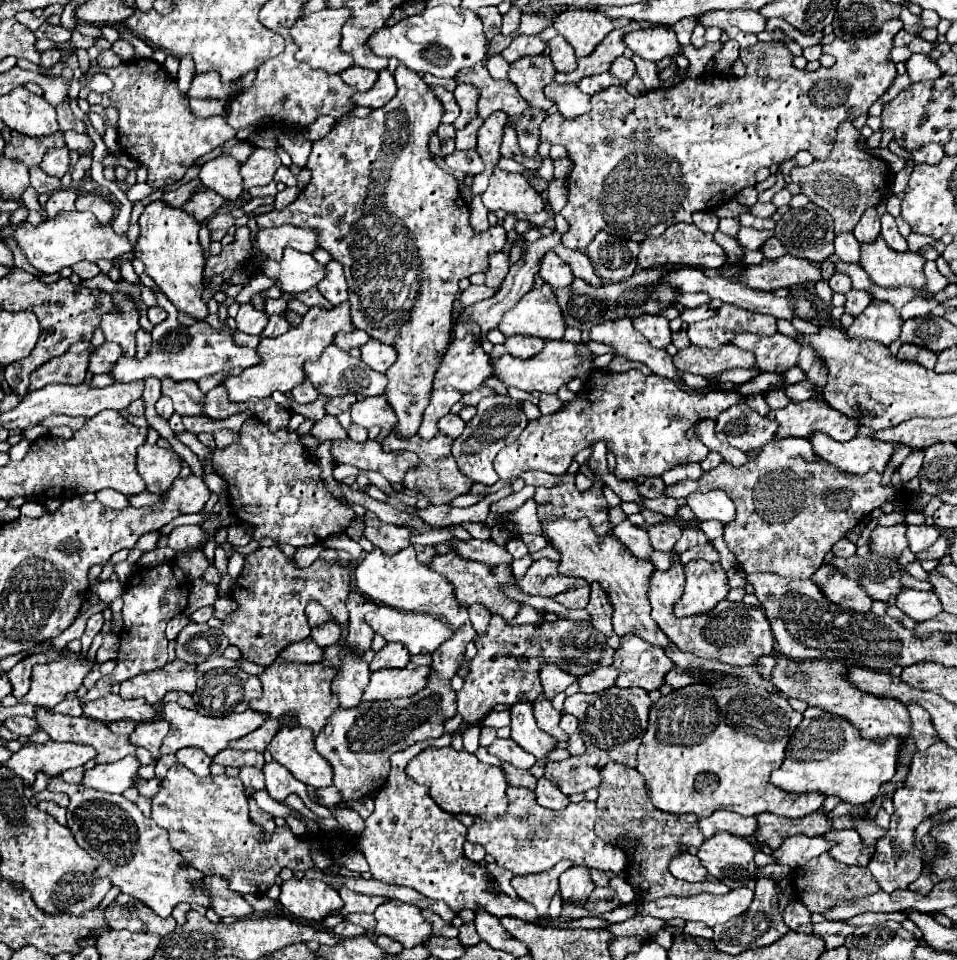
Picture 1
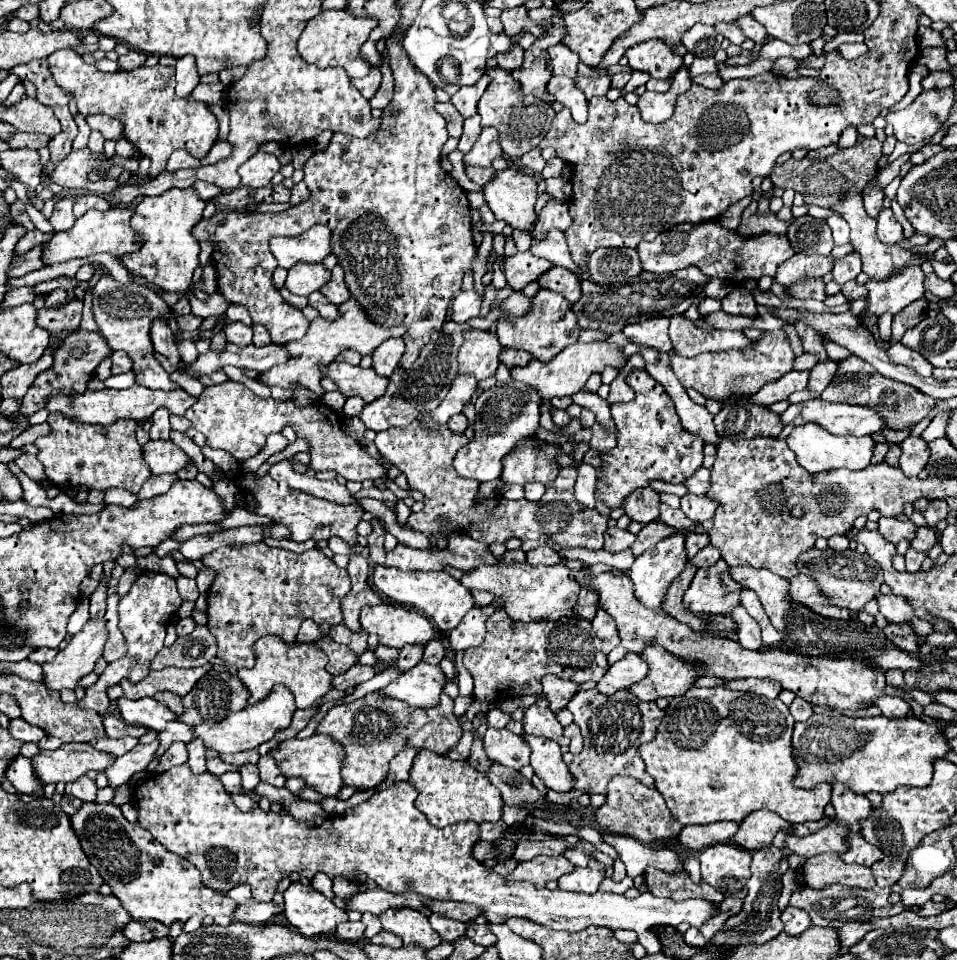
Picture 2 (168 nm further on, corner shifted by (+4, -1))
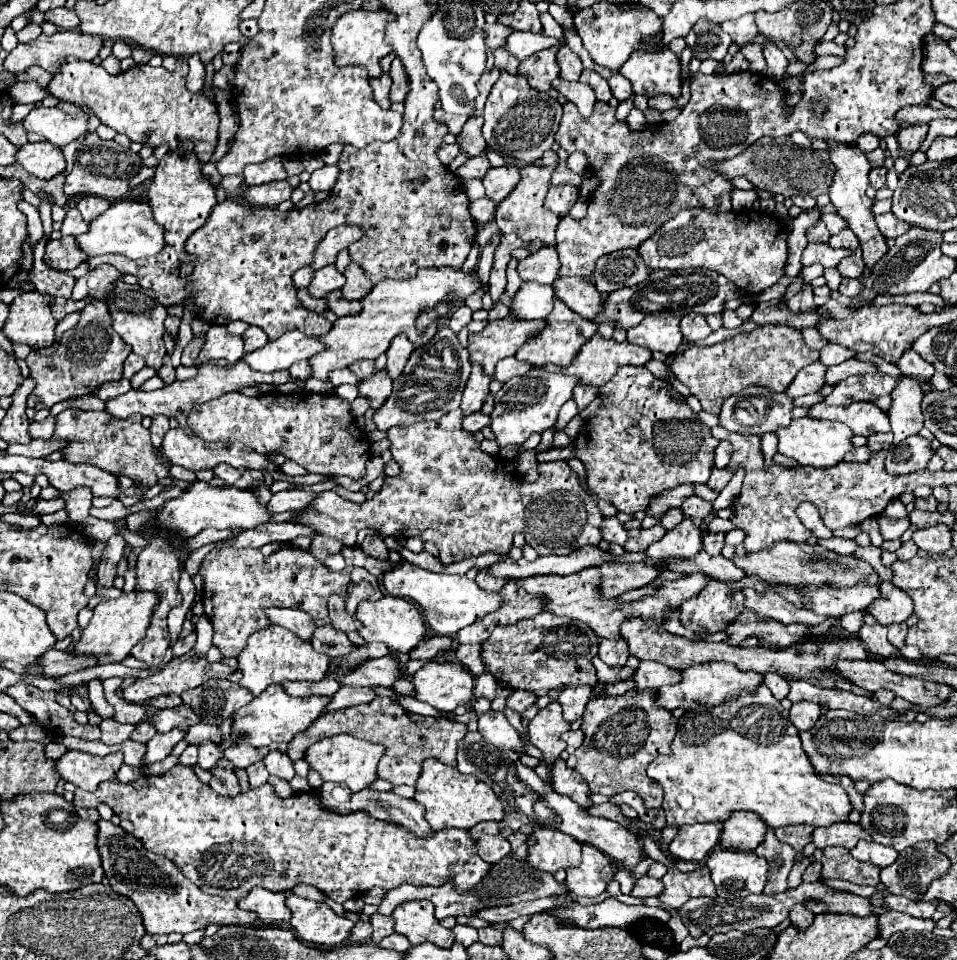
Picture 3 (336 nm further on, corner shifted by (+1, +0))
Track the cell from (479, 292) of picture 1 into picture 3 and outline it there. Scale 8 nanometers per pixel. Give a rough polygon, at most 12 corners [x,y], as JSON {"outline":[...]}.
{"outline":[[461,304],[449,318],[449,328],[459,334],[471,322],[471,310]]}

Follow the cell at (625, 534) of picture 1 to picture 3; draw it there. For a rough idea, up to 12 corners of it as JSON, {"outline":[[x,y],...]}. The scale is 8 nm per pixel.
{"outline":[[603,518],[601,536],[623,544],[627,530],[617,518]]}

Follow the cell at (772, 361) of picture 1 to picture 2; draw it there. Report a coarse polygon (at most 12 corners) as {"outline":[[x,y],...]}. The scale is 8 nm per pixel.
{"outline":[[682,315],[670,319],[674,353],[754,347],[742,331],[708,331]]}

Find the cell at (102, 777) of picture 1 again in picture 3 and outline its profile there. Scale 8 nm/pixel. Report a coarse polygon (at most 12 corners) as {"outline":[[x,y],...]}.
{"outline":[[179,728],[147,742],[145,764],[165,760],[183,740]]}

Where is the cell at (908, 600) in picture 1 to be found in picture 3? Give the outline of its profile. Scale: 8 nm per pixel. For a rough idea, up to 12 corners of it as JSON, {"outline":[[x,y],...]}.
{"outline":[[891,582],[865,612],[883,626],[901,624],[913,614],[911,598]]}

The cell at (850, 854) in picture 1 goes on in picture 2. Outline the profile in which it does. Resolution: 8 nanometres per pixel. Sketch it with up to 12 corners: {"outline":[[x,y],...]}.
{"outline":[[848,835],[846,863],[872,865],[884,857],[862,835]]}

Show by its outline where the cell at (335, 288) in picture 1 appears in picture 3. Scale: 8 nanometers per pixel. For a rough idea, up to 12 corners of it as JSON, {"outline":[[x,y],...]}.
{"outline":[[359,264],[345,270],[345,300],[363,300],[373,284]]}

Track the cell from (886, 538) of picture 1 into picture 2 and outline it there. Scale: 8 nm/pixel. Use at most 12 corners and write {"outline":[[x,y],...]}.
{"outline":[[878,521],[878,533],[890,541],[912,541],[916,525],[912,521]]}

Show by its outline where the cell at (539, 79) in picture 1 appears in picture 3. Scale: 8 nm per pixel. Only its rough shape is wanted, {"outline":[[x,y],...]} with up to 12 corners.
{"outline":[[559,48],[535,52],[519,64],[531,88],[557,98],[551,82],[559,76]]}

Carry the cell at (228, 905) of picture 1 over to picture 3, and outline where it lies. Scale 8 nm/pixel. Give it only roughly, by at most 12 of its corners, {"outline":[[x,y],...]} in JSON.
{"outline":[[251,892],[241,908],[259,920],[279,924],[291,920],[285,894]]}

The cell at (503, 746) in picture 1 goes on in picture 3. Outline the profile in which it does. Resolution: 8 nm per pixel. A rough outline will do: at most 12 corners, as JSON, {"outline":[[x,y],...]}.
{"outline":[[503,712],[479,714],[485,742],[523,752],[517,730]]}

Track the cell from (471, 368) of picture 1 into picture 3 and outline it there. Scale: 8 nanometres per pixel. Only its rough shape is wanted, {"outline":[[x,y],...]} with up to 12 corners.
{"outline":[[507,316],[469,336],[471,362],[495,364],[547,326]]}

